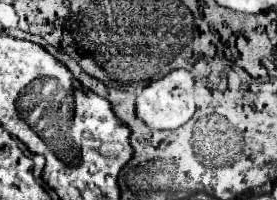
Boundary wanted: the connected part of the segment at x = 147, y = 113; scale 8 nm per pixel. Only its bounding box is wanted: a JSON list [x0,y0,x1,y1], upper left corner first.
[136,69,194,129]

